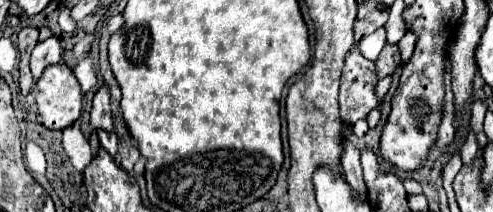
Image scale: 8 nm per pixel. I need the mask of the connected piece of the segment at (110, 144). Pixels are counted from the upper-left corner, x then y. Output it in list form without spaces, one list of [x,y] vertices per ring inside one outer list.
[[[98,132],[98,138],[100,138],[100,144],[102,148],[112,156],[112,160],[116,160],[116,154],[118,154],[118,138],[114,132]]]

